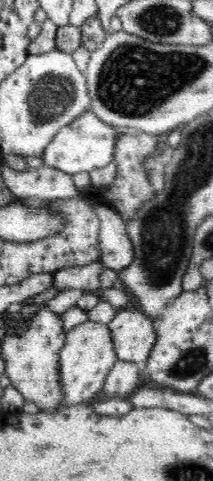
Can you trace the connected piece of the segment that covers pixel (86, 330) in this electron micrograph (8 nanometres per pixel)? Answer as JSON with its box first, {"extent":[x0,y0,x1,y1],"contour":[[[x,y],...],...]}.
{"extent":[57,320,118,410],"contour":[[[87,320],[73,327],[65,334],[65,344],[61,348],[59,360],[63,396],[57,410],[71,404],[87,405],[96,399],[103,389],[109,370],[118,360],[108,325]]]}

